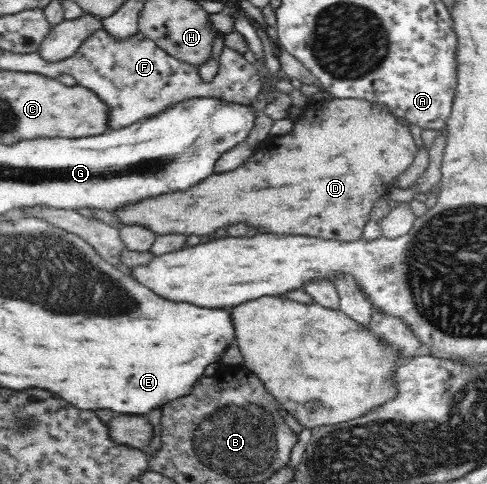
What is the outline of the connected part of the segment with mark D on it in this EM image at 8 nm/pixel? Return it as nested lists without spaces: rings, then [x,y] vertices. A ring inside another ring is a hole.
[[[337,99],[327,105],[318,106],[318,104],[310,103],[303,108],[304,113],[300,120],[295,122],[294,128],[283,136],[268,136],[264,143],[260,144],[254,153],[238,168],[226,173],[214,172],[214,177],[201,181],[200,185],[192,187],[188,193],[170,193],[170,195],[160,195],[160,197],[152,197],[148,201],[140,201],[140,205],[132,205],[132,207],[124,207],[118,209],[114,215],[120,219],[120,222],[126,225],[145,225],[157,235],[166,234],[184,234],[190,235],[207,235],[214,233],[218,229],[224,229],[228,225],[246,224],[260,229],[265,234],[280,234],[280,235],[301,235],[322,238],[332,241],[356,241],[362,238],[364,226],[371,221],[371,211],[375,201],[380,201],[380,198],[387,198],[389,190],[396,185],[396,177],[400,173],[404,173],[412,165],[414,157],[418,152],[418,147],[414,143],[414,137],[408,130],[408,126],[398,124],[397,118],[385,109],[382,105],[372,105],[368,101],[360,99]]]

